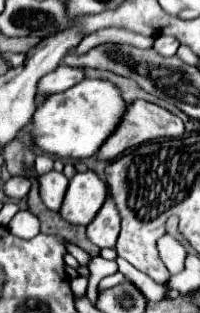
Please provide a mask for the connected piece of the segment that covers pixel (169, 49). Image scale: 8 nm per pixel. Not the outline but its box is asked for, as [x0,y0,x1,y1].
[154,36,180,56]

